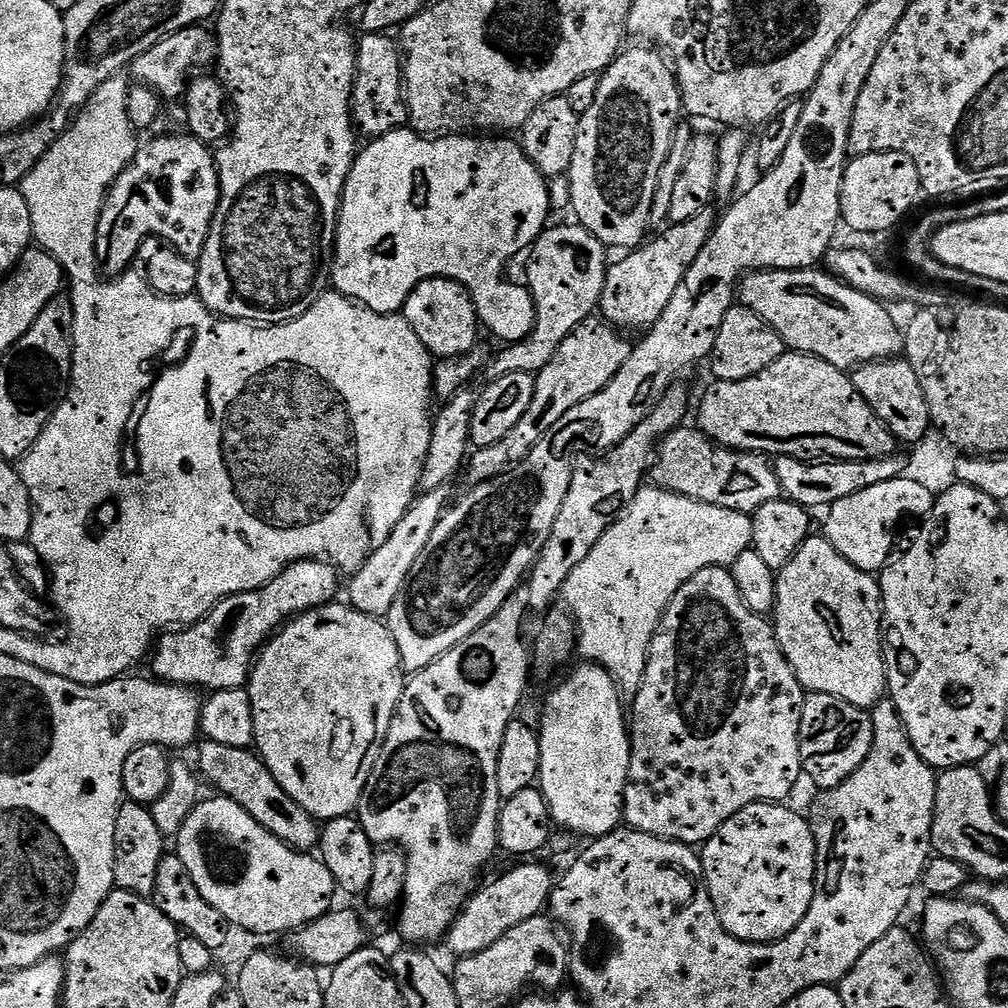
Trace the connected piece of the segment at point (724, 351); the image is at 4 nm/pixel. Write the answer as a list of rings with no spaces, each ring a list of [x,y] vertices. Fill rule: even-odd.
[[[737,303],[730,310],[726,310],[726,318],[722,318],[722,326],[718,326],[718,334],[714,342],[714,350],[710,357],[713,377],[726,382],[742,382],[746,378],[754,378],[766,370],[778,358],[782,358],[786,351],[784,339],[766,323],[754,310],[745,304]]]

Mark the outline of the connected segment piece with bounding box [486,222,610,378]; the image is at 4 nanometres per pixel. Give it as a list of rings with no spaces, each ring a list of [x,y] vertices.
[[[571,223],[560,224],[557,228],[545,227],[540,237],[532,243],[526,256],[526,287],[531,292],[536,307],[534,330],[525,340],[501,347],[501,352],[491,357],[486,368],[489,377],[541,372],[546,362],[554,358],[558,346],[562,346],[566,334],[570,334],[574,326],[581,324],[599,309],[610,267],[610,252],[601,240],[590,234],[590,230],[580,227],[579,223]]]

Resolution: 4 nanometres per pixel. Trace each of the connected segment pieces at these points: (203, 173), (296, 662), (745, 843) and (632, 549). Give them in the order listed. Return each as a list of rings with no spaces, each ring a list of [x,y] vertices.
[[[190,134],[183,135],[160,136],[150,141],[145,148],[144,145],[137,147],[136,157],[109,188],[96,235],[96,263],[100,265],[100,271],[105,277],[115,278],[129,271],[139,257],[142,242],[151,236],[169,240],[183,256],[199,261],[210,234],[212,219],[218,210],[220,175],[209,145],[194,139]]]
[[[344,602],[324,604],[321,608],[312,608],[309,612],[288,621],[283,628],[273,635],[272,639],[260,649],[252,666],[252,675],[248,677],[246,691],[250,698],[250,706],[254,710],[254,748],[264,765],[274,774],[278,786],[302,806],[317,821],[323,822],[353,815],[359,809],[360,799],[368,785],[370,774],[380,757],[382,746],[386,742],[386,734],[390,730],[390,722],[396,716],[396,707],[404,693],[406,673],[404,663],[400,661],[398,646],[390,634],[387,623],[379,616],[362,614],[356,608]]]
[[[784,802],[751,804],[727,820],[699,853],[714,910],[734,938],[769,944],[789,936],[806,918],[816,893],[812,825]]]
[[[640,488],[628,511],[618,516],[606,534],[594,542],[594,550],[574,566],[574,574],[570,574],[564,583],[562,600],[568,603],[567,611],[576,625],[579,655],[605,668],[621,693],[635,694],[642,686],[648,647],[674,594],[678,594],[678,590],[682,590],[698,570],[730,566],[738,554],[749,551],[751,547],[752,517],[749,513],[698,502],[677,492],[667,492],[664,488]]]

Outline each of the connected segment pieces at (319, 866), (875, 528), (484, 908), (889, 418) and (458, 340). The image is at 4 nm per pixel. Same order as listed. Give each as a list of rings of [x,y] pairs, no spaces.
[[[219,794],[213,795],[213,797],[213,800],[201,799],[190,814],[190,818],[186,818],[182,830],[174,837],[174,844],[176,844],[176,848],[174,848],[175,855],[182,858],[190,878],[194,878],[194,886],[198,886],[198,894],[202,894],[202,898],[206,902],[210,902],[210,906],[214,906],[214,910],[218,910],[218,914],[222,914],[225,921],[233,929],[245,928],[246,931],[257,932],[260,936],[272,936],[275,932],[287,934],[296,931],[298,928],[303,928],[305,924],[313,924],[314,921],[322,919],[333,907],[332,899],[338,896],[336,879],[332,877],[330,870],[324,865],[324,861],[307,851],[292,848],[274,834],[270,834],[270,830],[266,830],[261,824],[254,822],[254,818],[250,818],[250,814],[246,814],[246,810],[242,810],[242,806],[238,806],[238,802]]]
[[[905,478],[881,482],[878,486],[870,486],[870,490],[862,490],[858,494],[850,494],[850,498],[834,502],[827,509],[822,535],[832,543],[834,550],[838,550],[838,554],[842,554],[842,558],[846,558],[846,562],[858,566],[858,570],[876,574],[893,555],[892,531],[896,523],[903,516],[927,517],[933,503],[934,495],[920,483]]]
[[[520,866],[500,876],[489,888],[481,887],[460,909],[451,928],[448,930],[446,945],[456,958],[473,956],[488,946],[494,946],[498,938],[505,936],[518,922],[541,915],[552,899],[554,876],[540,866]]]
[[[906,358],[875,360],[872,364],[859,365],[851,377],[860,397],[901,445],[913,446],[933,427],[930,406],[926,406],[926,394],[922,394],[922,382],[918,382],[918,374],[914,374],[914,366],[910,366]]]
[[[446,278],[423,280],[410,294],[410,298],[406,298],[402,315],[406,322],[410,322],[410,326],[414,326],[414,334],[422,338],[422,346],[426,346],[426,350],[440,360],[471,352],[478,344],[476,335],[482,332],[476,318],[476,307],[466,286]]]

